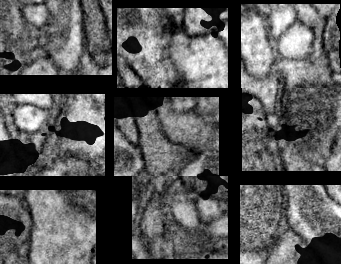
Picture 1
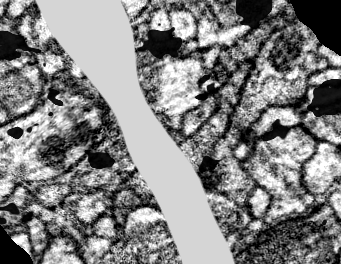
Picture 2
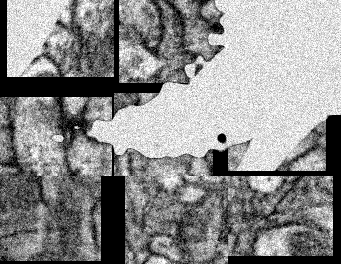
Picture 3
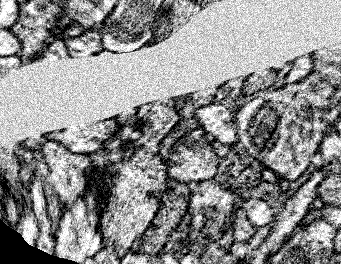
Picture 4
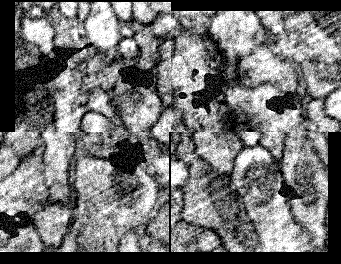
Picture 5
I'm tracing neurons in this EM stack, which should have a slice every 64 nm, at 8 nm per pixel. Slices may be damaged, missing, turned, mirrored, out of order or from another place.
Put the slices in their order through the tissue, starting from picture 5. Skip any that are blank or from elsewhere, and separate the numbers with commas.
5, 4, 3, 1, 2

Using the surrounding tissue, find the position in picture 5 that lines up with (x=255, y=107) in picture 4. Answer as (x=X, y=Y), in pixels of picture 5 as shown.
(x=145, y=200)

